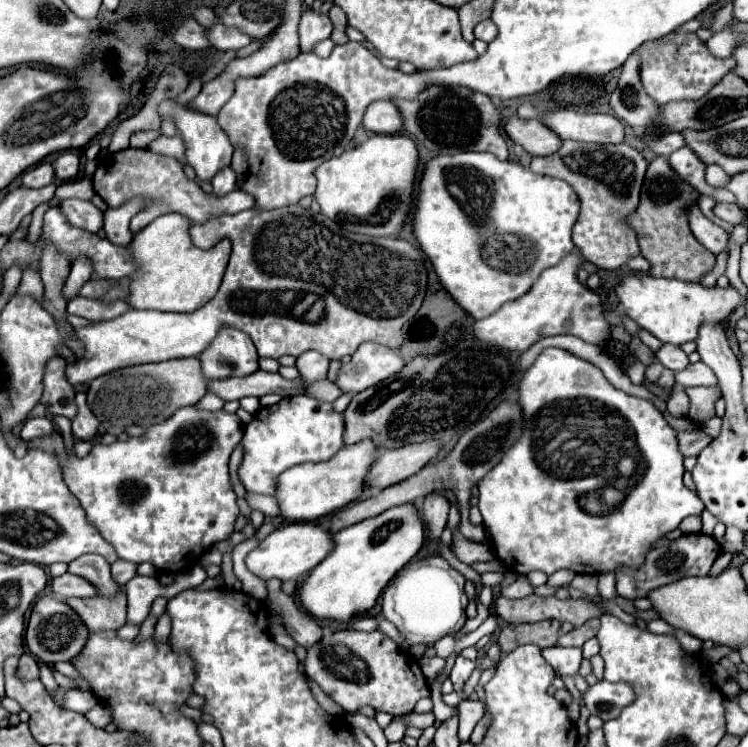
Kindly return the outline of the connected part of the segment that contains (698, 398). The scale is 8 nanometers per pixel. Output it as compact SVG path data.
M719 385L715 387L687 387L685 393L689 395L691 409L689 419L695 423L705 423L707 419L715 417L715 401L721 397Z

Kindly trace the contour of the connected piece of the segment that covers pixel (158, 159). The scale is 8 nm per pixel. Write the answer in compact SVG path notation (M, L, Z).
M133 147L111 153L107 157L107 161L99 163L99 167L93 175L93 187L95 187L95 193L111 207L119 207L137 195L153 199L153 205L149 205L147 209L143 209L139 215L133 217L133 223L131 223L133 233L141 231L153 219L167 215L167 213L179 213L179 215L187 217L191 221L191 225L195 225L195 223L205 223L207 219L219 217L223 213L239 213L239 211L251 209L255 203L255 199L251 195L247 195L239 189L235 189L233 193L229 193L221 199L207 195L205 191L201 191L201 187L195 181L191 181L183 173L183 165L177 159L161 155L161 153L153 153L149 149L133 149Z

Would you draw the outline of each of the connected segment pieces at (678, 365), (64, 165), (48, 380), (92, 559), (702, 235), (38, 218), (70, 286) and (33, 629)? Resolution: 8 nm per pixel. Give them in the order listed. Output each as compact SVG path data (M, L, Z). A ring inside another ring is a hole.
M671 343L661 345L661 349L655 351L655 357L659 359L659 363L665 363L665 367L675 371L675 373L683 371L689 365L689 359L683 353L683 349L677 347L677 345L671 345Z
M61 153L55 161L53 161L53 169L55 169L55 177L59 181L69 181L79 173L79 155L77 153Z
M55 357L47 363L45 371L45 391L41 397L41 403L47 409L47 415L63 415L67 419L73 419L77 415L75 407L75 389L65 379L65 361L61 357Z
M83 555L69 563L69 571L91 581L99 589L99 595L113 595L119 589L119 585L111 579L109 563L101 555Z
M691 205L687 211L689 227L699 243L703 243L711 253L721 253L727 247L727 231L715 225L711 219L707 219L697 205Z
M43 203L36 207L32 212L32 221L29 225L29 235L27 235L29 241L35 241L35 239L39 237L39 233L41 233L43 226L43 216L49 207L49 203Z
M79 259L71 267L71 273L69 273L69 277L65 281L65 287L63 287L65 301L71 301L71 299L75 299L79 295L79 289L85 285L85 281L89 281L91 273L93 273L91 271L91 265L87 261L83 261L83 259Z
M45 595L33 605L33 611L31 611L31 617L27 623L25 641L37 661L53 665L57 661L71 661L85 645L87 635L89 635L87 627L83 625L79 615L75 611L71 611L69 605L65 605L63 601L51 597L51 595Z

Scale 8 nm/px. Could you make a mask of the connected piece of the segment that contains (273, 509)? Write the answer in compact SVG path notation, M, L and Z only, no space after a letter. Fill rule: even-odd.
M247 491L246 501L247 505L251 507L251 511L257 509L257 511L261 511L263 515L269 515L269 517L279 515L277 503L275 503L275 499L273 499L271 495L253 495L253 493Z

